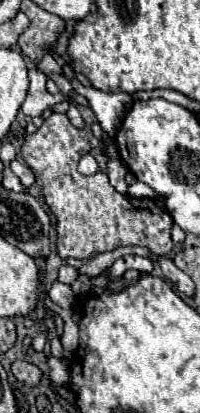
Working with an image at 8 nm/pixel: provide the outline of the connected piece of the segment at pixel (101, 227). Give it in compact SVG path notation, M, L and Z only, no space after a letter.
M51 113L33 135L25 135L25 145L21 149L25 163L35 173L41 173L43 199L57 219L57 255L61 259L87 259L87 255L113 251L125 245L149 247L157 255L169 253L173 249L171 215L153 199L119 195L103 171L89 177L81 175L77 163L85 153L89 153L87 133L73 127L65 113Z

